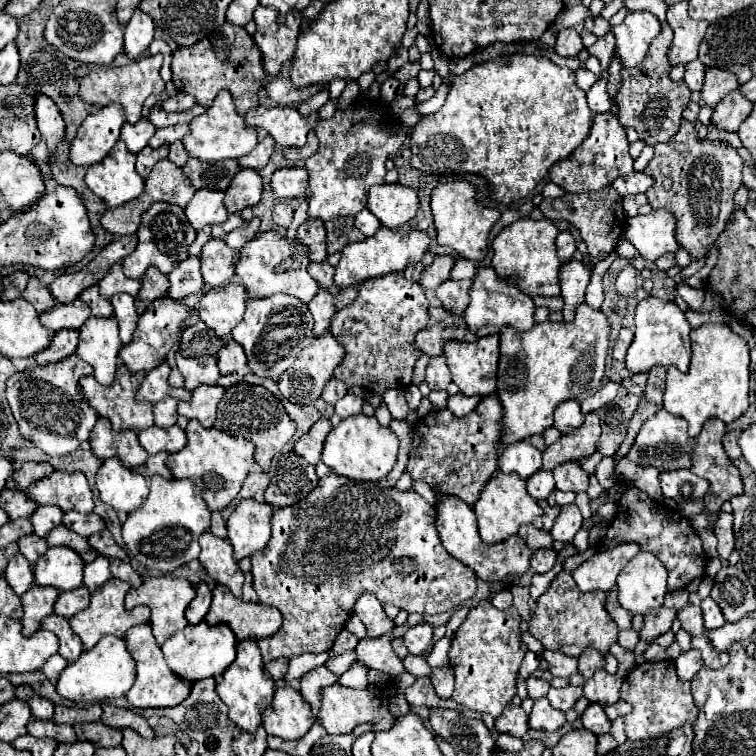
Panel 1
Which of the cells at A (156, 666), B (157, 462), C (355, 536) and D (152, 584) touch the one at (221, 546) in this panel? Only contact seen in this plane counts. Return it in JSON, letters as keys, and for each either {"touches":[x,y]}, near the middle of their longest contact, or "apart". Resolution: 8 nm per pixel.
{"A":"apart","B":"apart","C":{"touches":[240,568]},"D":"apart"}

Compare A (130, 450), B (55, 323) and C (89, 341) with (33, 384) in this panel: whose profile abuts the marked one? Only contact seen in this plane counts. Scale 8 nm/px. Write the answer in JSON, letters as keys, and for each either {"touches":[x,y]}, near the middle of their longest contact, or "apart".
{"A":{"touches":[92,428]},"B":"apart","C":{"touches":[85,362]}}

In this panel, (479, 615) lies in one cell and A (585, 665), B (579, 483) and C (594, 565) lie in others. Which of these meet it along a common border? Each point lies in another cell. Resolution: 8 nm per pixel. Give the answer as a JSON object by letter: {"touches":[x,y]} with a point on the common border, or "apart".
{"A":"apart","B":"apart","C":"apart"}

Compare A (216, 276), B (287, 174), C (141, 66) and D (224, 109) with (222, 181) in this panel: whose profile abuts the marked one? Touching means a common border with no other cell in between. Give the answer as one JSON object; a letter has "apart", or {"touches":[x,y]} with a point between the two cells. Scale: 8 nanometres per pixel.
{"A":"apart","B":"apart","C":"apart","D":{"touches":[212,161]}}

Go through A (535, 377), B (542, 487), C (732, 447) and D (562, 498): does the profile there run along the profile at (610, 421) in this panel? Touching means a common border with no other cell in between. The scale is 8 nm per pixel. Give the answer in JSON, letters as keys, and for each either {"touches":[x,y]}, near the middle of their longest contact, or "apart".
{"A":"apart","B":"apart","C":"apart","D":"apart"}

